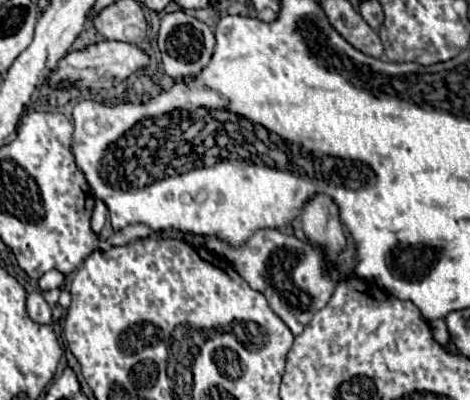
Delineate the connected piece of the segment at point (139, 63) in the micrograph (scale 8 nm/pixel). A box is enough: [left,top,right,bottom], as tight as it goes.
[49,41,149,105]

